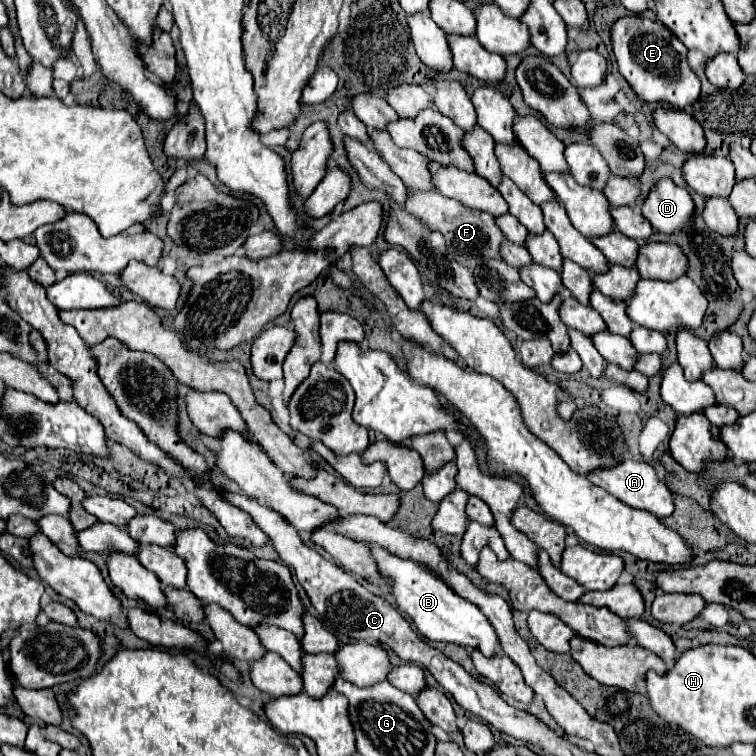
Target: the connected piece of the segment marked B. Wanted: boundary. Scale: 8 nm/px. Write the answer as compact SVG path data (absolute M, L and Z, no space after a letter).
M372 546L372 554L380 566L380 572L392 582L394 600L416 624L416 628L428 638L438 642L454 642L460 646L470 646L480 650L484 656L498 656L504 654L500 648L500 640L494 634L496 630L488 622L488 618L480 612L480 608L460 596L456 596L446 582L432 576L428 568L416 564L412 560L398 558L380 546Z

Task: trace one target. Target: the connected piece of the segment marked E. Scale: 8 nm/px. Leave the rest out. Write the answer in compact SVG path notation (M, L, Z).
M626 16L612 24L610 36L618 70L638 98L646 102L664 102L670 108L684 108L698 100L700 80L686 62L688 50L666 26L642 16Z

